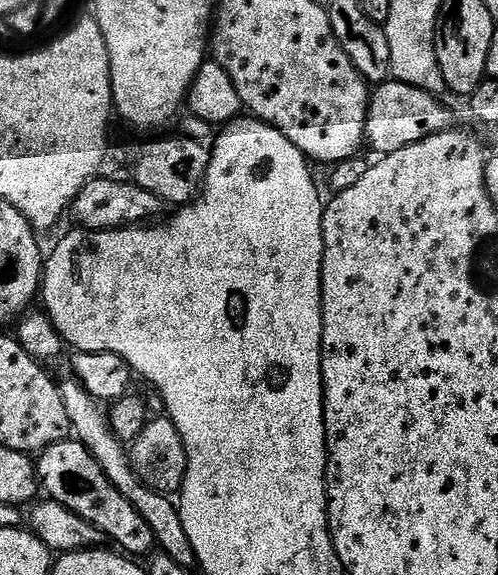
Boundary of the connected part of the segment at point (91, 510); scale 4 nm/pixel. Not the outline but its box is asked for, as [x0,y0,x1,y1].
[36,438,155,558]

